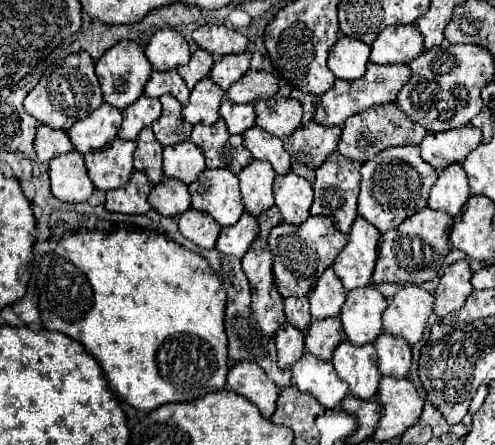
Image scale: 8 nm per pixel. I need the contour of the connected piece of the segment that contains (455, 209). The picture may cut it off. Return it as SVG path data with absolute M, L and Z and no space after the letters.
M453 164L447 166L433 184L429 208L443 210L449 216L457 216L467 198L469 198L469 186L463 164Z

